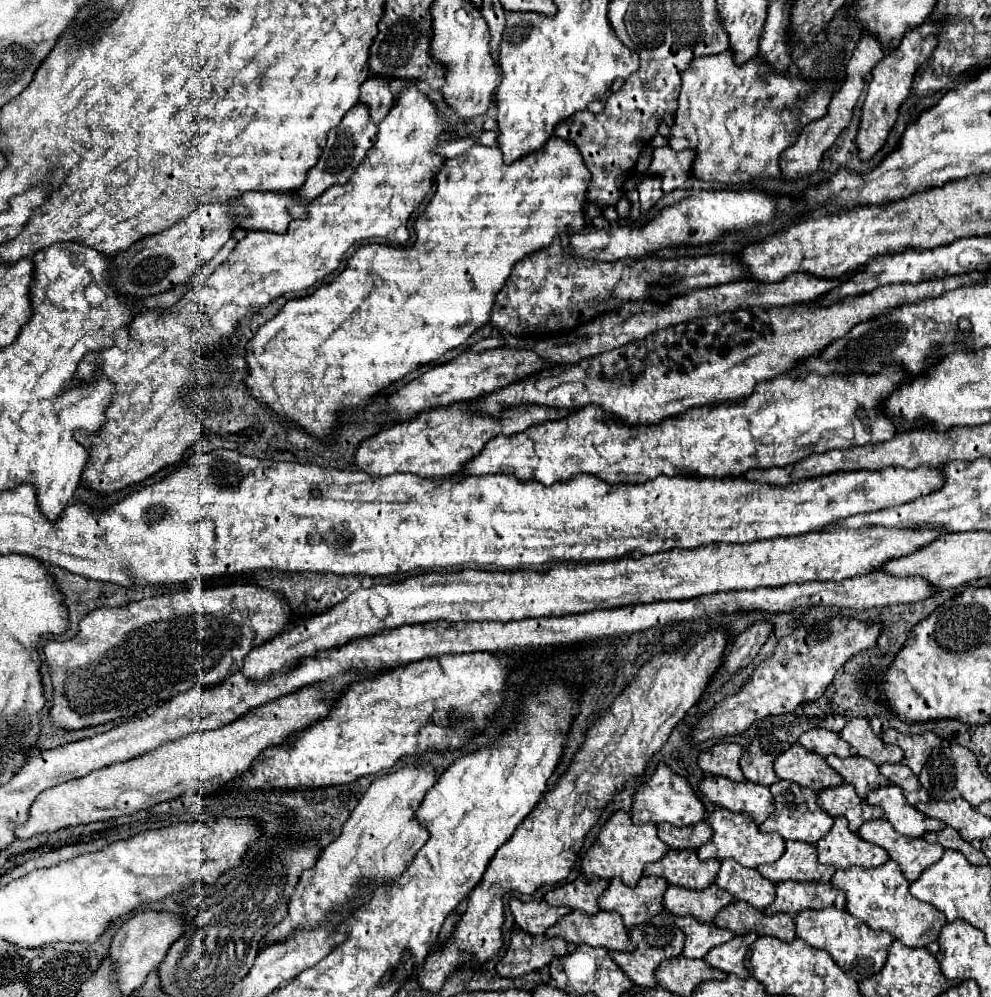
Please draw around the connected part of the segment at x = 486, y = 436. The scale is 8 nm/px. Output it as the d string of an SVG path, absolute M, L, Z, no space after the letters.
M461 403L445 409L429 409L429 413L421 413L413 421L397 423L389 429L379 431L377 435L365 439L355 451L355 467L369 477L383 477L391 473L413 473L417 477L427 479L443 479L459 473L463 463L475 457L483 445L497 435L515 435L531 425L561 419L569 413L553 413L553 409L517 409L517 413L509 413L509 417L501 417L501 421L485 421L485 417L465 417L461 413Z

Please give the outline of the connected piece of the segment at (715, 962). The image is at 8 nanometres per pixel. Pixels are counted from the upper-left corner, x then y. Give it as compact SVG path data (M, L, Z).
M747 933L747 935L741 935L741 937L737 935L729 943L713 947L703 959L711 967L715 967L715 969L719 969L723 973L733 973L733 975L745 979L745 977L749 977L749 971L745 967L745 955L749 951L749 945L755 939L757 939L755 933Z

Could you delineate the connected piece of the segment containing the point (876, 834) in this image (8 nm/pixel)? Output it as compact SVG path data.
M871 819L859 829L859 837L883 847L893 861L899 863L907 881L915 881L929 865L939 861L943 847L927 843L921 837L907 837L893 829L887 819Z

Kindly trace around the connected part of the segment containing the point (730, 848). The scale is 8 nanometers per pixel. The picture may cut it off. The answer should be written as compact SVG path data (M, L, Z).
M717 807L715 811L709 813L705 823L713 829L713 837L709 843L697 849L697 855L701 859L719 859L719 861L735 859L743 867L757 867L763 863L777 861L783 853L785 841L779 837L779 833L761 833L751 818L743 813L731 813L723 807Z

